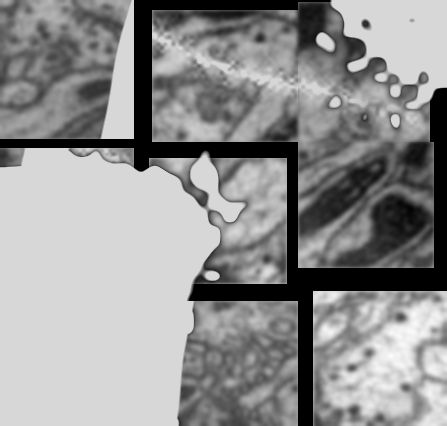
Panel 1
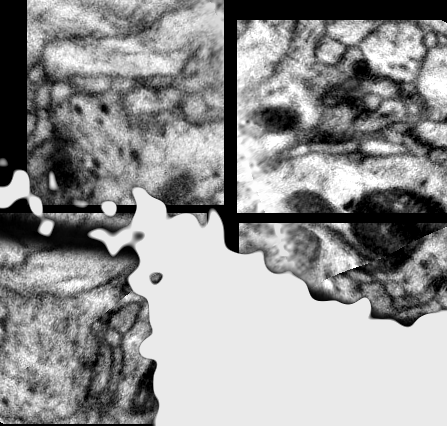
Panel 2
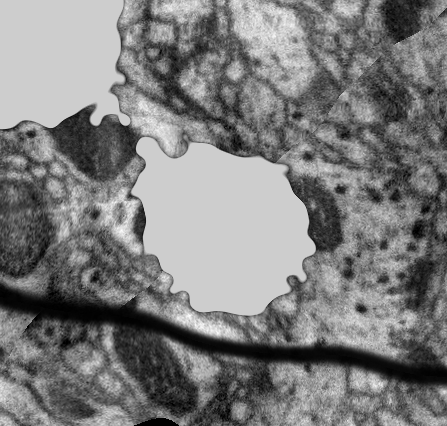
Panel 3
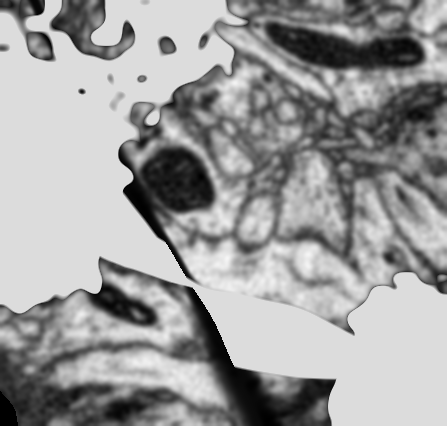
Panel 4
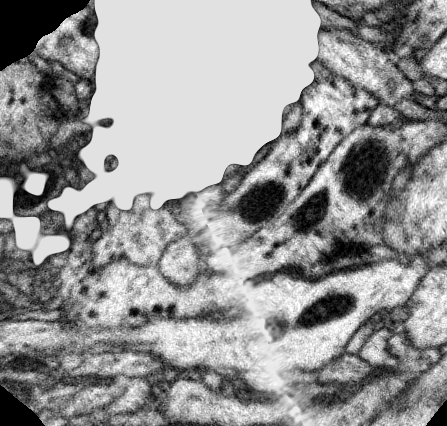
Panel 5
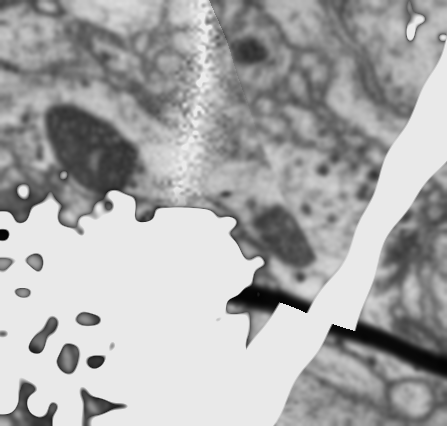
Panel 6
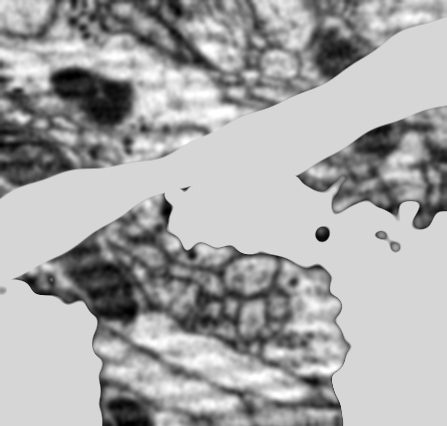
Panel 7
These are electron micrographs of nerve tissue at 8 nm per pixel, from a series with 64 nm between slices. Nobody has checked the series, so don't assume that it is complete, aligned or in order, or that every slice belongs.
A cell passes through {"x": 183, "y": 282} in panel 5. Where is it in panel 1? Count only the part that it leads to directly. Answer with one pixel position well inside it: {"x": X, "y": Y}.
{"x": 438, "y": 363}

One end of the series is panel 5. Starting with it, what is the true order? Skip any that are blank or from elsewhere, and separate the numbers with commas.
5, 1, 4, 2, 6, 3, 7

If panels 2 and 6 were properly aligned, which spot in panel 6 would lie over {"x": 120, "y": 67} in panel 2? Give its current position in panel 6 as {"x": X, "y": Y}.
{"x": 370, "y": 129}

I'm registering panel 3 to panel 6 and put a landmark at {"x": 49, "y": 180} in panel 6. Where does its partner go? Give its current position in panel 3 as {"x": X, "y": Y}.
{"x": 45, "y": 169}

